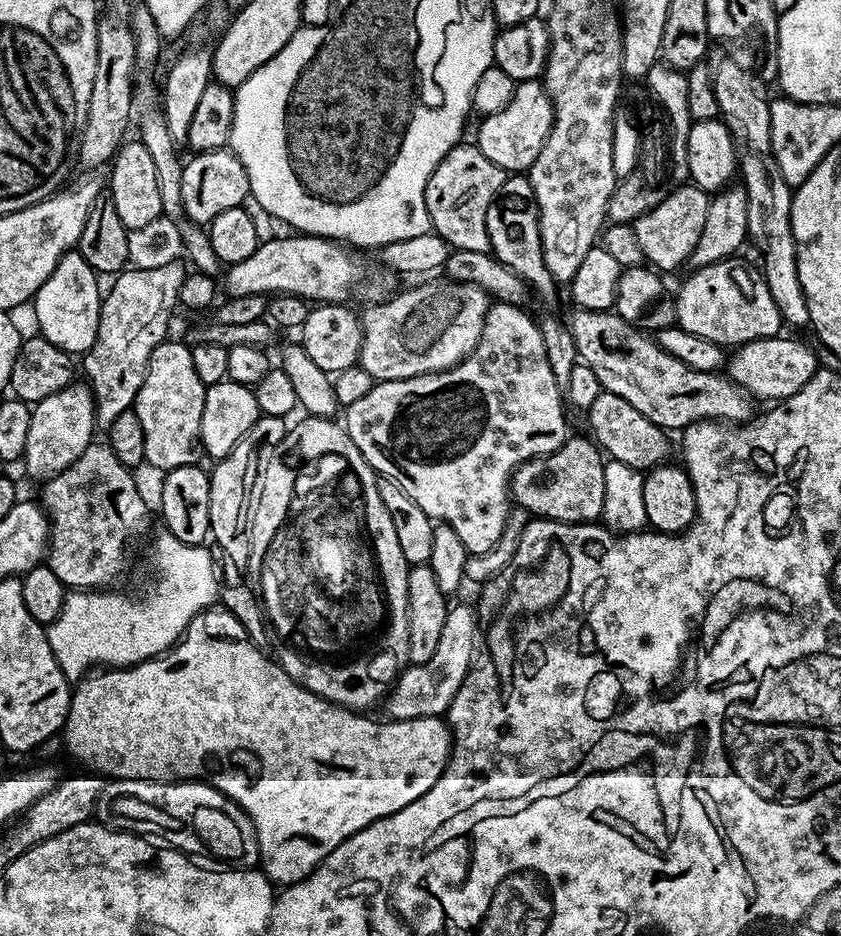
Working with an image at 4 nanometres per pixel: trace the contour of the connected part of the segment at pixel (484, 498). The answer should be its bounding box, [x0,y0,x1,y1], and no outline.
[343,303,570,556]

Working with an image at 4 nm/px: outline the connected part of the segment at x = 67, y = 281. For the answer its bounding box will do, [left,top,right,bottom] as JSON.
[34,250,102,354]

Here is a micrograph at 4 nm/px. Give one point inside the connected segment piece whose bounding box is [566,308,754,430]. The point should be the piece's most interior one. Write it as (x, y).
(627, 362)

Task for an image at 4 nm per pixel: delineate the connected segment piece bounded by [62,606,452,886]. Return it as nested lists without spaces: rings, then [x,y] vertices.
[[[222,606],[205,608],[192,619],[184,635],[167,652],[155,656],[153,660],[144,660],[131,668],[105,667],[103,670],[89,671],[75,685],[68,717],[64,720],[62,737],[64,736],[65,750],[76,756],[81,769],[105,778],[165,782],[202,780],[205,784],[214,786],[235,802],[254,822],[260,839],[260,864],[264,875],[273,885],[287,886],[304,880],[339,844],[368,828],[375,820],[384,820],[390,814],[410,806],[410,802],[422,798],[422,794],[426,794],[426,790],[430,790],[430,786],[438,782],[448,765],[448,757],[452,755],[452,734],[447,723],[438,716],[379,724],[368,717],[371,715],[361,714],[351,708],[341,708],[339,704],[318,695],[311,687],[303,683],[300,685],[286,669],[271,664],[264,655],[261,649],[248,641],[246,630],[242,630],[242,622],[238,622],[238,618],[230,614],[230,610]]]

